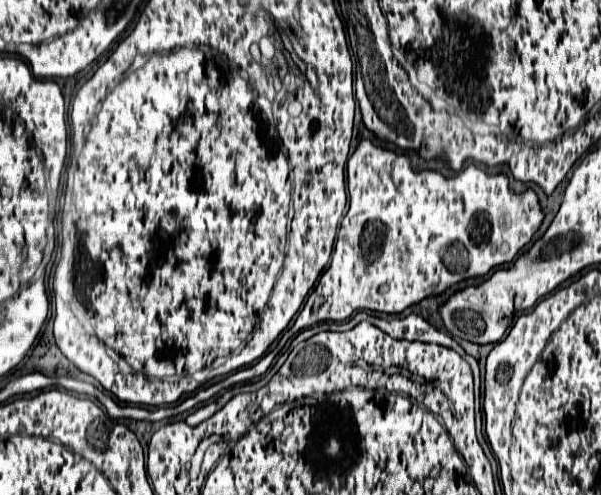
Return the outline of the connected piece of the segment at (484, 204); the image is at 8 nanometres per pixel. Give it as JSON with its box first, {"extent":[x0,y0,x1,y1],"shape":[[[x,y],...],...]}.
{"extent":[57,140,543,422],"shape":[[[363,140],[353,156],[348,157],[345,167],[348,201],[330,262],[307,295],[295,324],[280,335],[275,349],[253,368],[237,371],[209,388],[201,388],[175,406],[157,410],[117,404],[93,384],[77,382],[75,378],[57,378],[57,384],[69,392],[97,398],[107,408],[111,418],[151,422],[171,418],[191,410],[199,402],[207,402],[223,388],[263,374],[290,338],[317,322],[343,322],[357,310],[397,314],[425,296],[441,294],[455,282],[471,276],[483,276],[491,268],[511,262],[543,222],[543,212],[533,190],[513,194],[509,190],[507,176],[489,176],[473,164],[465,166],[451,178],[431,170],[415,172],[405,154],[397,156],[391,150],[383,150],[373,146],[369,140]]]}

